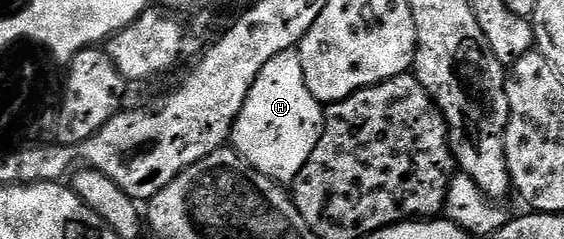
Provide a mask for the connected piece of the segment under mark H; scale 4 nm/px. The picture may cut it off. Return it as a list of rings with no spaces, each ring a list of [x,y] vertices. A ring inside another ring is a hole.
[[[294,49],[271,57],[263,65],[263,73],[251,85],[251,93],[247,93],[247,101],[233,126],[231,146],[254,171],[278,185],[289,185],[299,169],[307,165],[307,157],[315,153],[324,128],[325,107],[307,89],[301,53]]]

